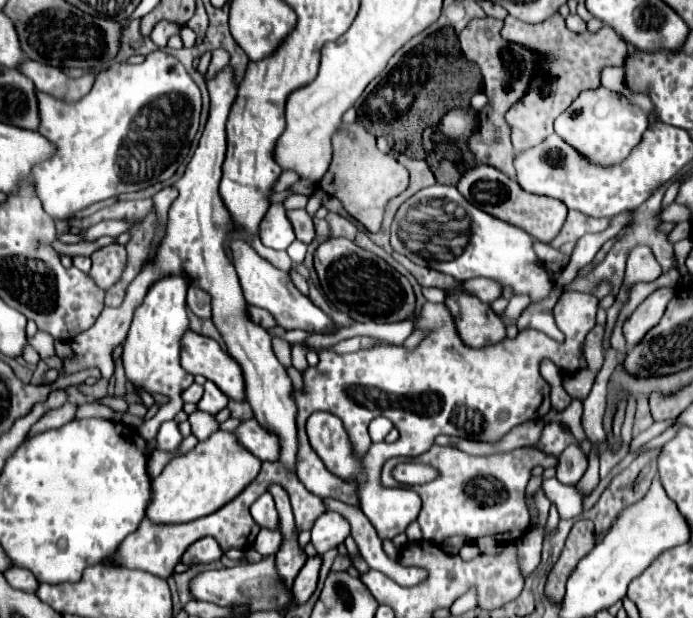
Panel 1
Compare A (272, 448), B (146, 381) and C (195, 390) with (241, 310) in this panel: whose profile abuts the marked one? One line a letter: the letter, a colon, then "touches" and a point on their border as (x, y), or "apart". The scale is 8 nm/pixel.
A: touches (271, 432)
B: touches (145, 295)
C: apart

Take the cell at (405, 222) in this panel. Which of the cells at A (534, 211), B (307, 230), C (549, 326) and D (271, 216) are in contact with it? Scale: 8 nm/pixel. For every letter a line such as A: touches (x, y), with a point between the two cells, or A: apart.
A: touches (492, 214)
B: apart
C: touches (546, 296)
D: apart

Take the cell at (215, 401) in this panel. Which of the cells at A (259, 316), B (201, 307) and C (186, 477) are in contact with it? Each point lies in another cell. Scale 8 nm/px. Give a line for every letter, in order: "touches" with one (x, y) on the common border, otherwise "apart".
A: apart
B: apart
C: apart

